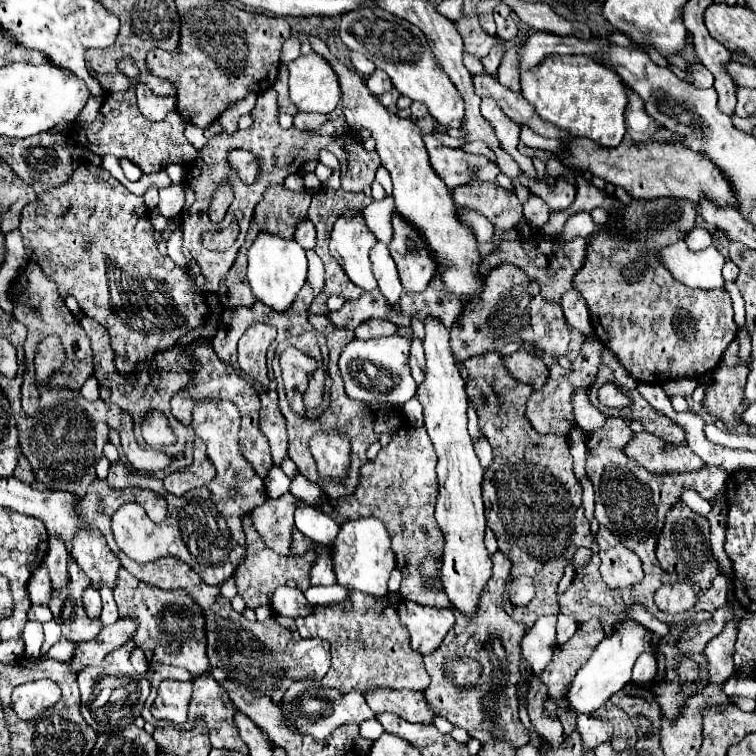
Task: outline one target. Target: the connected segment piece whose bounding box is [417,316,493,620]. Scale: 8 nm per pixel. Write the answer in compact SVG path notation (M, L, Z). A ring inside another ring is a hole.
M435 316L425 320L425 356L427 372L417 388L417 400L423 406L425 428L437 452L437 510L435 518L445 536L443 548L443 588L451 604L465 616L475 618L479 596L491 576L491 556L485 548L485 506L483 506L483 468L473 450L473 440L467 432L467 392L465 380L459 374L453 352L449 348L449 328L443 328Z

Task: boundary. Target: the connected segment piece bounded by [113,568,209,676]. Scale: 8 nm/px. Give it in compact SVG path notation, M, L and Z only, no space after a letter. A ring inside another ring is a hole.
M121 568L113 596L119 606L121 618L131 616L131 618L139 620L139 628L137 628L133 640L145 652L145 656L151 664L161 662L161 664L183 666L193 676L199 676L209 670L209 658L205 652L205 642L207 642L205 640L205 620L201 616L201 608L185 592L157 590L141 580L137 580L125 568Z

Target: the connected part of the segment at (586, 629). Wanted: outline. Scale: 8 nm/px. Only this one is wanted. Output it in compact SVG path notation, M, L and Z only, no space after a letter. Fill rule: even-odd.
M591 618L579 624L575 636L563 646L555 648L551 664L539 676L549 688L549 696L565 696L577 670L589 660L595 647L605 638L605 632L599 618Z

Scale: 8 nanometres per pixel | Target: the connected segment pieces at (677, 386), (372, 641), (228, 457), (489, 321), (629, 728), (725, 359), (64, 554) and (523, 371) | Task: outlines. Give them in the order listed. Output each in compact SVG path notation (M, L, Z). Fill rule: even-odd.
M677 378L677 380L669 380L667 384L663 384L663 390L669 398L673 396L691 396L691 392L697 388L697 380L695 378Z
M351 590L351 596L349 596L347 602L331 604L331 606L313 606L309 616L295 618L295 624L297 624L297 630L299 630L301 636L323 638L331 646L333 664L331 664L329 672L321 680L323 687L337 688L339 692L359 690L359 692L365 694L365 692L369 692L373 688L425 690L429 686L429 674L425 670L423 656L419 652L411 650L409 634L405 632L405 628L397 620L397 612L395 612L397 606L399 606L399 598L395 594L389 594L389 596L383 596L381 600L377 600L375 596L367 596L363 592Z
M205 400L205 402L197 404L197 408L193 408L193 422L191 424L197 430L197 436L205 442L209 458L217 468L217 476L213 478L213 482L205 484L201 490L191 490L181 498L173 496L173 502L167 502L167 506L169 506L167 520L161 524L153 524L144 508L137 502L124 504L113 516L113 534L115 534L117 546L131 560L135 560L139 564L153 562L153 560L163 558L163 556L175 556L175 558L187 562L207 584L219 586L223 580L233 576L235 568L245 558L245 534L241 528L241 520L255 506L265 504L267 496L265 496L263 478L257 476L257 472L253 472L253 466L245 460L245 456L241 452L241 444L239 444L241 416L239 416L239 410L233 402L229 402L229 400Z
M501 264L487 274L483 294L477 296L469 308L463 308L457 322L453 324L455 358L463 362L489 350L497 352L503 346L519 340L531 340L539 344L545 354L565 356L571 336L561 306L543 300L537 282L529 280L521 268L513 264Z
M607 702L605 706L601 706L599 710L595 710L593 714L595 718L603 718L613 722L613 738L611 738L611 746L615 750L629 750L637 740L633 740L633 732L635 726L629 722L627 714L621 708L615 708L611 702Z
M733 340L733 344L729 344L729 346L727 346L727 350L723 352L722 362L723 364L729 364L729 366L733 366L733 364L739 364L739 362L741 362L741 360L739 360L737 340Z
M51 538L51 540L49 540L49 550L47 550L47 556L45 556L43 564L45 564L47 570L49 570L49 578L51 578L53 590L65 588L65 584L69 584L67 558L69 558L69 552L67 552L65 544L63 544L61 540Z
M523 350L507 356L505 358L505 368L511 372L511 376L515 380L527 382L535 390L545 384L547 374L549 374L549 368L543 364L543 360L539 356L533 356L533 354L523 352Z

